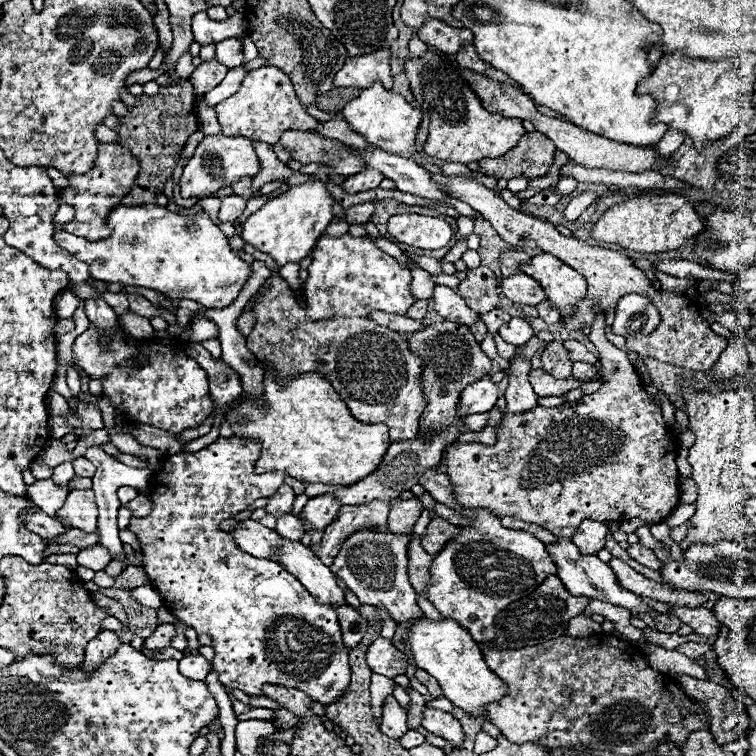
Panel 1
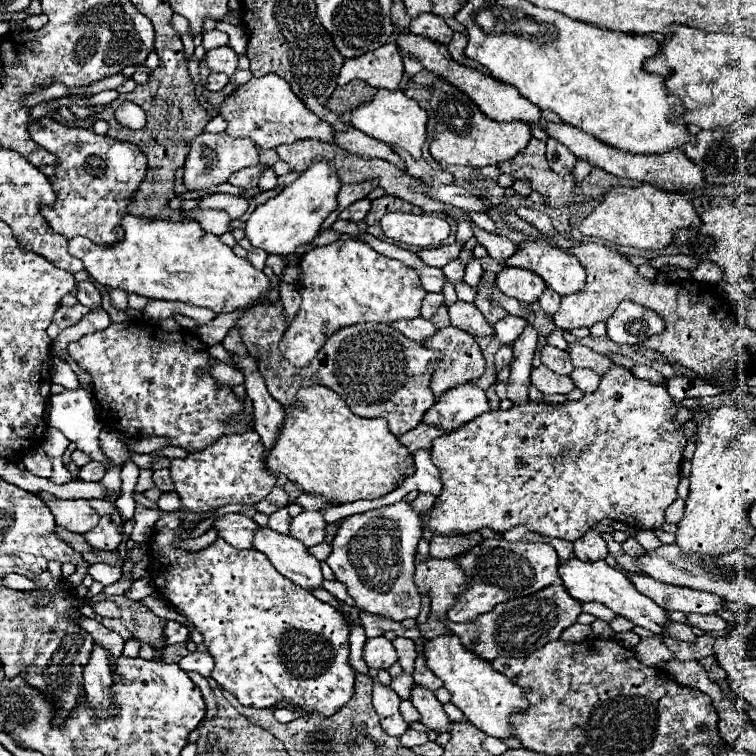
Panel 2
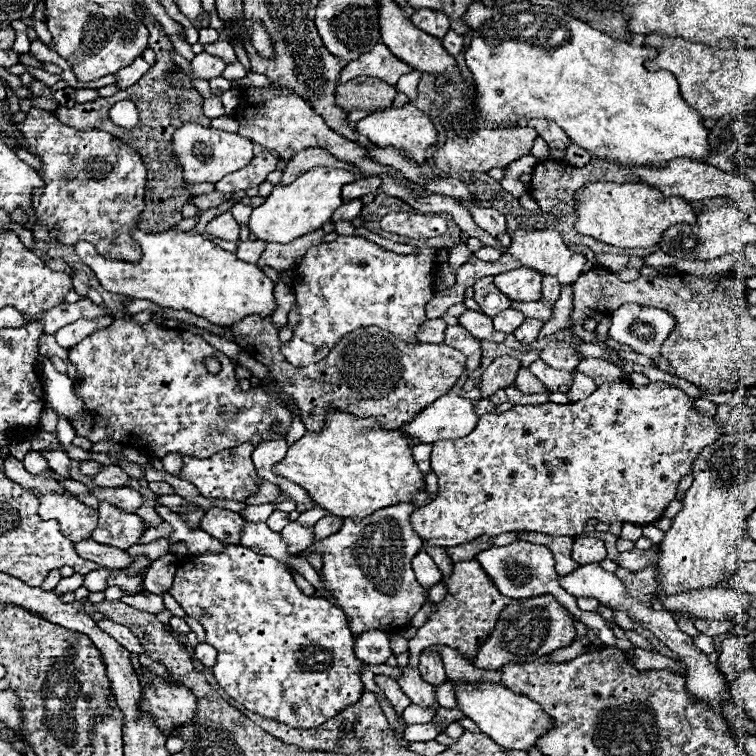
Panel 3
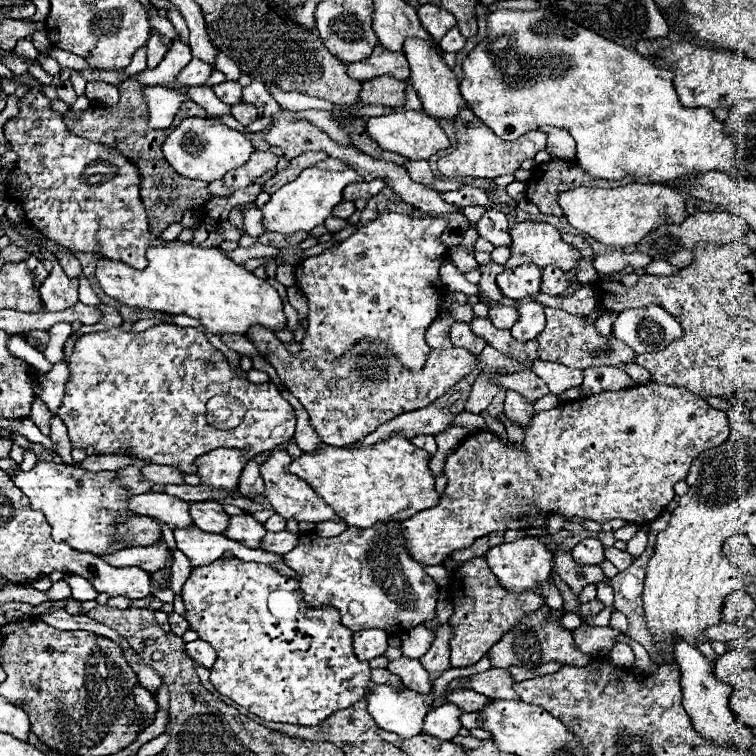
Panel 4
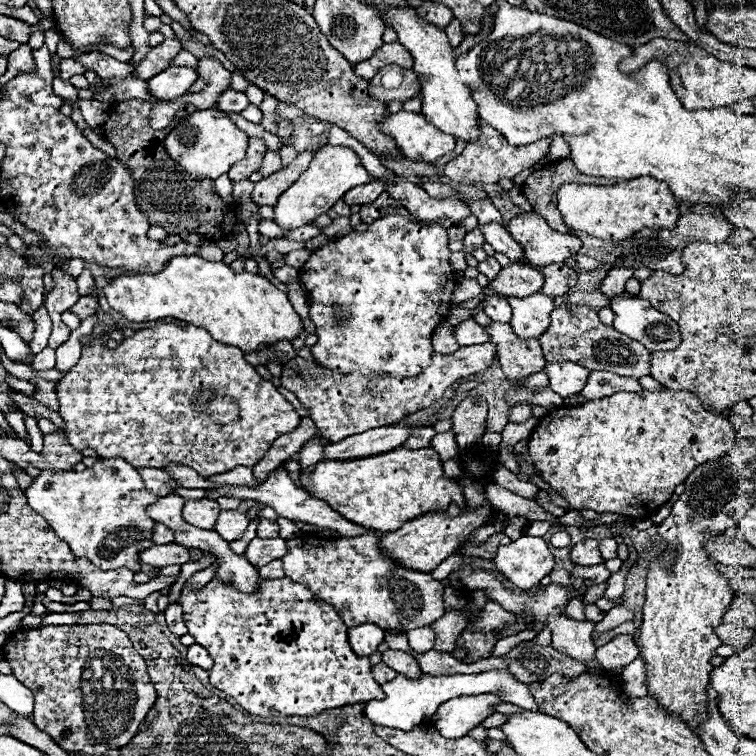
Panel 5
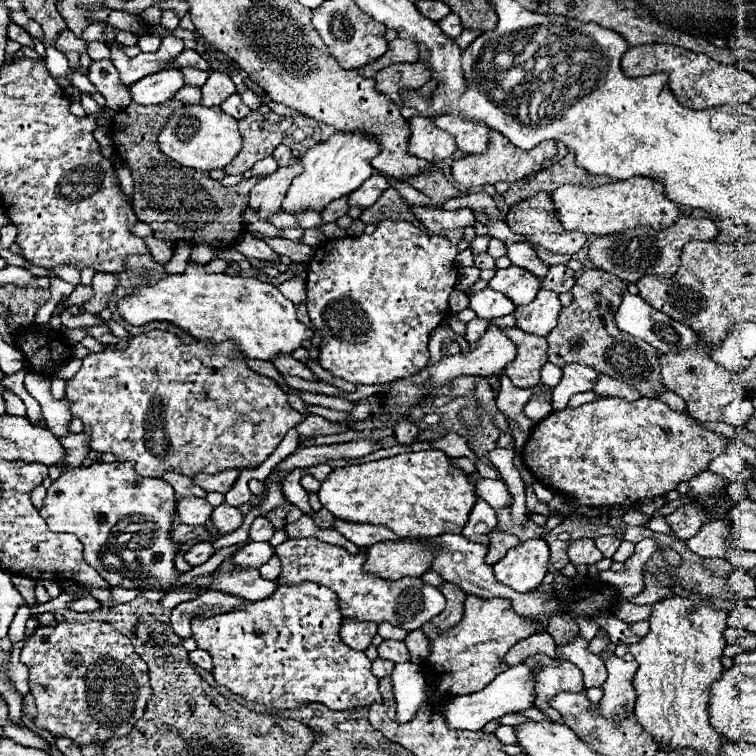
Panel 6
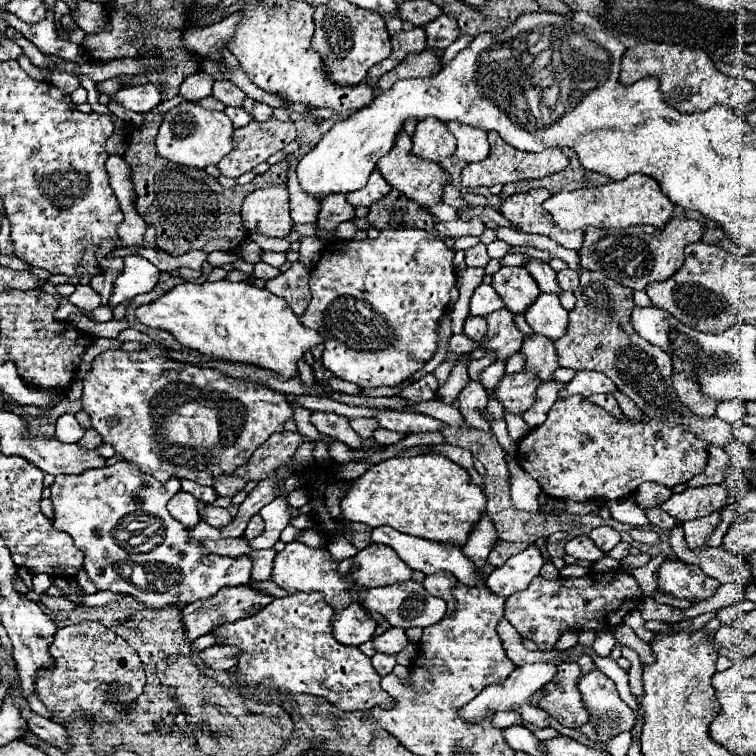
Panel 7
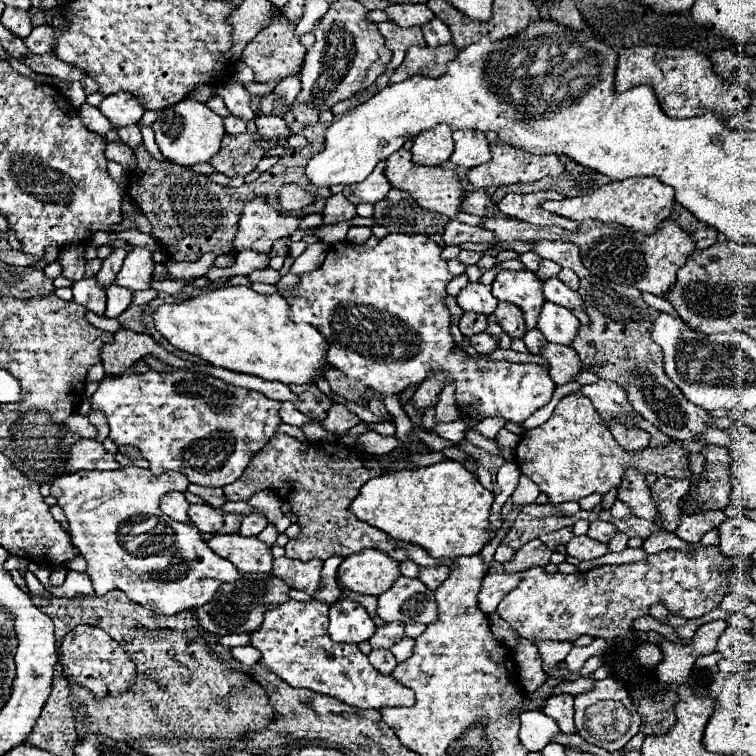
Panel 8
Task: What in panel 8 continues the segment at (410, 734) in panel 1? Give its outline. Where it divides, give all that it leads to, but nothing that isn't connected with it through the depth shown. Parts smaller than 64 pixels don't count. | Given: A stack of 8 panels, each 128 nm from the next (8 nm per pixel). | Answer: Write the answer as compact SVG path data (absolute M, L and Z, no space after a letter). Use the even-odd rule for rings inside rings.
M522 712L519 718L519 739L530 752L540 752L540 748L552 744L554 736L560 734L556 722L542 712Z

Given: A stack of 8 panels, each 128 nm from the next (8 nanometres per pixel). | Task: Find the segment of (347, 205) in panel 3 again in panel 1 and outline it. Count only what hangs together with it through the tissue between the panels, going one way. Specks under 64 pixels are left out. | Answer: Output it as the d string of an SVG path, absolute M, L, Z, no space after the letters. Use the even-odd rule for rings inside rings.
M372 202L356 204L356 206L346 210L346 220L348 220L348 224L366 224L372 214L374 214L374 204Z

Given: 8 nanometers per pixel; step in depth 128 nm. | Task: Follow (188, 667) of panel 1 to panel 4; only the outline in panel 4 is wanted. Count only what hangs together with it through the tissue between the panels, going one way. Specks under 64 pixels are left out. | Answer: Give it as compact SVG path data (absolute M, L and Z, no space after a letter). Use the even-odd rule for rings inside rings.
M202 640L188 642L188 644L186 644L186 652L188 652L188 656L190 656L198 666L210 668L210 666L216 662L216 652L212 650L212 646L210 646L208 642L202 642Z

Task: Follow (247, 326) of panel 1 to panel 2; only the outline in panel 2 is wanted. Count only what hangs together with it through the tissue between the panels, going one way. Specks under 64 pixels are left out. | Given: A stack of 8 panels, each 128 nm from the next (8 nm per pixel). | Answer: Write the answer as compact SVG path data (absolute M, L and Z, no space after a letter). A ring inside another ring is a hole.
M232 328L232 330L228 332L228 336L224 338L222 346L224 346L224 348L226 348L228 352L236 354L236 356L244 356L244 354L248 354L246 346L244 346L244 344L242 344L242 340L240 340L240 334L238 334L238 328Z

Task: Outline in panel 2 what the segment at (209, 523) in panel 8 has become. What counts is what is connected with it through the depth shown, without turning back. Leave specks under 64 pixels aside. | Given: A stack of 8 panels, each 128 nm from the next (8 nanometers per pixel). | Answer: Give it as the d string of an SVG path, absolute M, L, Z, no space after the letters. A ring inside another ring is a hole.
M260 526L254 534L252 548L264 552L270 562L276 566L280 574L296 582L298 586L312 590L322 586L322 570L320 562L314 556L308 556L306 546L296 538L286 534L276 534L276 530L268 530Z

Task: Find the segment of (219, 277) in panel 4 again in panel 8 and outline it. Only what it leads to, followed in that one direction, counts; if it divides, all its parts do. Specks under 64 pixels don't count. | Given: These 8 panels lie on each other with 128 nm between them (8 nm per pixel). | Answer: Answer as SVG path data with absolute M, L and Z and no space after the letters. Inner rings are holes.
M232 286L220 288L178 304L162 304L154 314L156 330L178 350L188 354L200 356L202 360L210 362L212 366L226 368L240 374L258 376L270 382L284 382L284 384L316 384L318 376L324 376L326 368L332 368L326 362L328 342L326 338L312 326L294 324L288 318L288 304L278 294L258 294L248 286Z

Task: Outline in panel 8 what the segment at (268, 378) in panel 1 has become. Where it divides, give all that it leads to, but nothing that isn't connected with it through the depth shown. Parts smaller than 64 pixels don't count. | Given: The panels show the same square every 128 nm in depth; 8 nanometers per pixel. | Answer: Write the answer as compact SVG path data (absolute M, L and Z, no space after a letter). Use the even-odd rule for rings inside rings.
M448 460L416 470L400 470L400 472L376 476L360 488L360 494L350 504L348 510L360 522L368 522L370 526L386 532L396 540L424 548L432 558L458 558L458 556L478 554L486 544L490 544L492 502L494 502L494 494L482 488L482 484L474 478L474 474L470 474L460 462Z

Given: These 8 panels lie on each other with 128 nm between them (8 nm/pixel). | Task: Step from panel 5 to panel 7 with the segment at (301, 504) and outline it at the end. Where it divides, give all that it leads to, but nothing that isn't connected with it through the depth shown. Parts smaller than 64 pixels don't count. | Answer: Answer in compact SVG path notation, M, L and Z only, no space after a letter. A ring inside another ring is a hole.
M378 526L372 530L372 542L374 544L384 544L384 546L392 546L396 550L396 554L400 554L400 558L414 570L420 570L424 574L436 574L436 572L450 572L458 578L458 582L468 584L468 586L476 586L478 584L478 572L474 572L472 562L462 554L462 550L458 546L440 546L438 542L430 542L430 540L420 540L402 532L396 532L390 526Z

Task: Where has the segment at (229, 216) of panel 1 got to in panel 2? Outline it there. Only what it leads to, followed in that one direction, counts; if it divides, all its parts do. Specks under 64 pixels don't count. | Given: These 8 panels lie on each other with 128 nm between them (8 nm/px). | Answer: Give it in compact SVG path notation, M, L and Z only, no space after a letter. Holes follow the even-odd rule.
M212 194L208 198L202 198L198 202L198 208L200 210L202 208L204 210L208 210L208 208L212 208L212 210L224 210L224 212L228 212L228 216L232 220L238 220L248 210L248 200L238 198L238 196L230 196L230 194Z

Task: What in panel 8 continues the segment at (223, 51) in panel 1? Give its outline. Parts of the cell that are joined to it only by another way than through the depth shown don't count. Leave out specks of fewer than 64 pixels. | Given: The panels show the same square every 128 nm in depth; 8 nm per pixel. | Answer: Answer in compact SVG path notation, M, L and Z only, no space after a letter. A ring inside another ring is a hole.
M118 92L118 94L112 94L112 98L106 96L100 102L100 112L110 120L112 126L126 128L136 124L142 118L144 108L132 94Z

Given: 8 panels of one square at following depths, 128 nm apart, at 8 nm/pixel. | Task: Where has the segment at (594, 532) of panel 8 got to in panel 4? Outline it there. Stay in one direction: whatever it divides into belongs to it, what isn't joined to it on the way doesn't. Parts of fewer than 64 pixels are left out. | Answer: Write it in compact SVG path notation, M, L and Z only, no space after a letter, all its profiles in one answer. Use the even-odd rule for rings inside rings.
M614 546L610 548L604 548L604 554L606 554L606 560L610 560L618 570L626 570L630 564L632 564L632 556L628 552L622 552L622 550L616 550Z

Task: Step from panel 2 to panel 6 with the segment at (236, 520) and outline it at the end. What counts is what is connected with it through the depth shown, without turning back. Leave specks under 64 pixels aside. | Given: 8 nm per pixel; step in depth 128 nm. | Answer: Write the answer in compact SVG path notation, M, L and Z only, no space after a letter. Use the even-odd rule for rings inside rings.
M186 496L186 498L178 498L176 510L178 510L178 518L180 518L182 524L200 526L200 524L206 524L214 506L210 506L204 498Z

